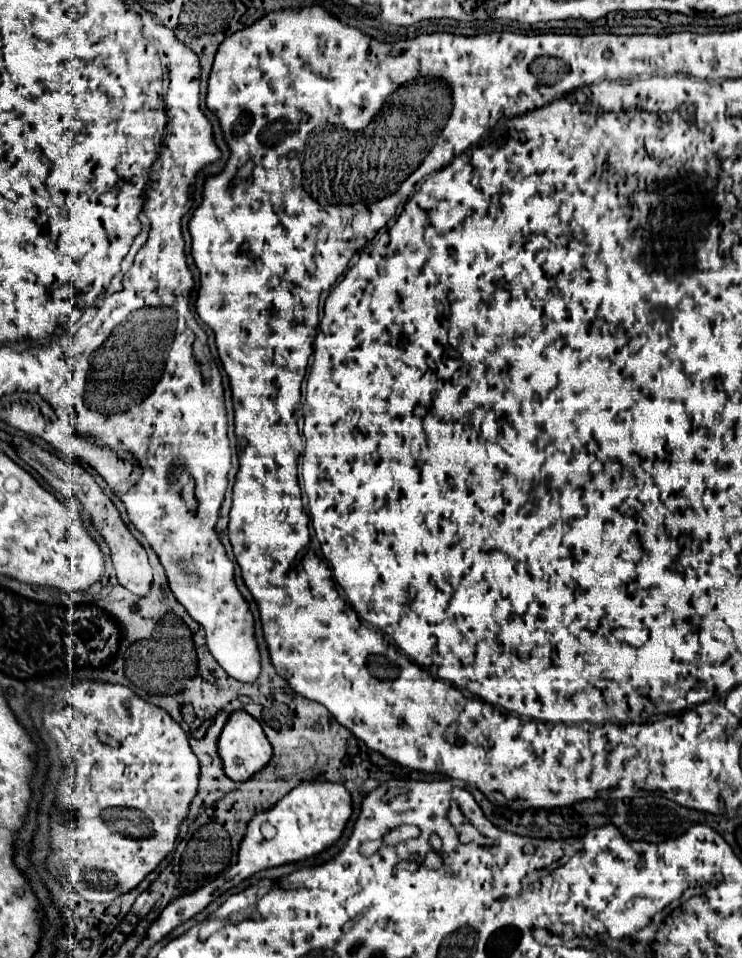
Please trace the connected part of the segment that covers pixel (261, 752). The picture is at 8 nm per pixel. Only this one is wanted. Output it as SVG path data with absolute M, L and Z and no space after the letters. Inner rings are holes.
M236 710L228 716L228 720L222 728L220 740L218 740L218 752L220 752L220 760L222 760L226 776L232 778L234 782L248 780L272 758L272 746L268 744L260 722L256 722L250 714L242 712L242 710ZM236 758L238 758L238 762L236 762Z

